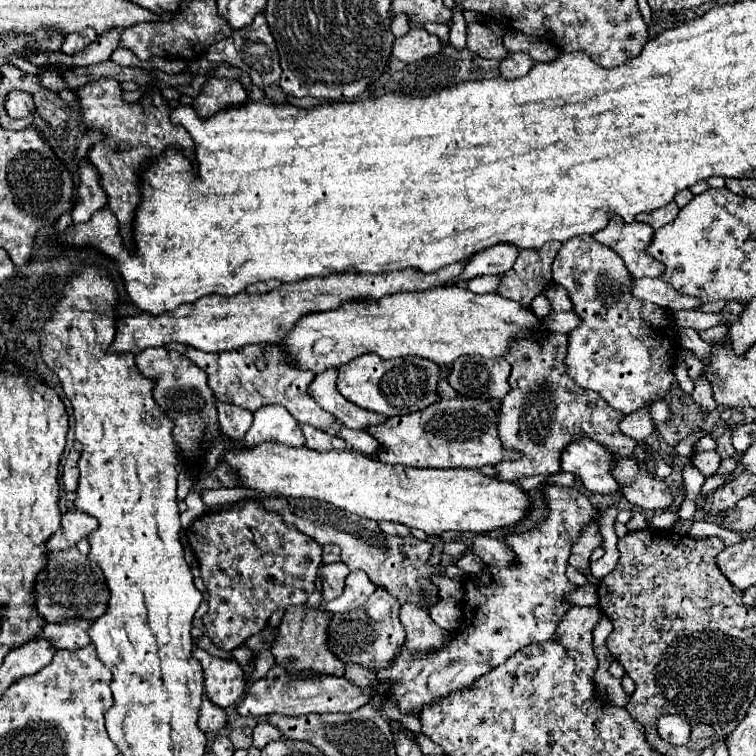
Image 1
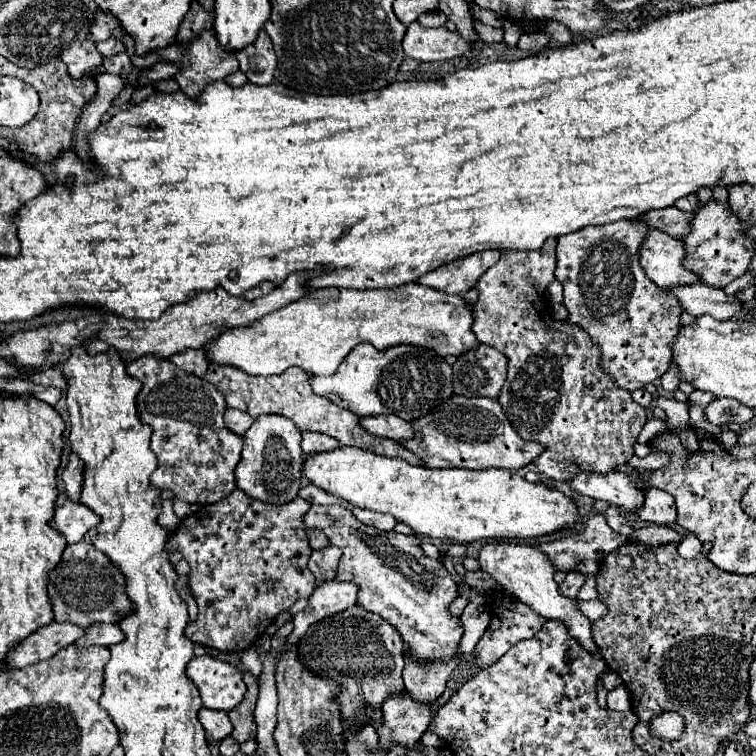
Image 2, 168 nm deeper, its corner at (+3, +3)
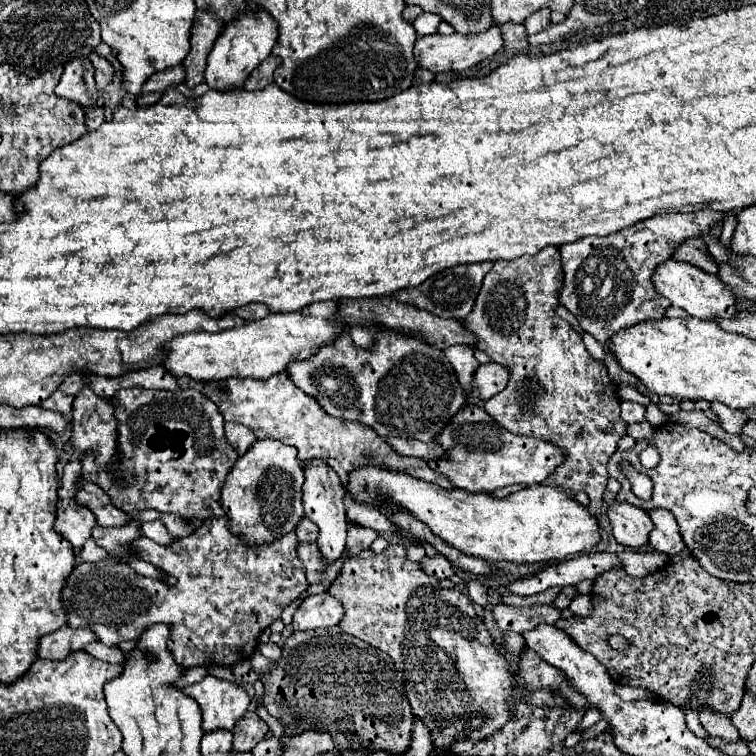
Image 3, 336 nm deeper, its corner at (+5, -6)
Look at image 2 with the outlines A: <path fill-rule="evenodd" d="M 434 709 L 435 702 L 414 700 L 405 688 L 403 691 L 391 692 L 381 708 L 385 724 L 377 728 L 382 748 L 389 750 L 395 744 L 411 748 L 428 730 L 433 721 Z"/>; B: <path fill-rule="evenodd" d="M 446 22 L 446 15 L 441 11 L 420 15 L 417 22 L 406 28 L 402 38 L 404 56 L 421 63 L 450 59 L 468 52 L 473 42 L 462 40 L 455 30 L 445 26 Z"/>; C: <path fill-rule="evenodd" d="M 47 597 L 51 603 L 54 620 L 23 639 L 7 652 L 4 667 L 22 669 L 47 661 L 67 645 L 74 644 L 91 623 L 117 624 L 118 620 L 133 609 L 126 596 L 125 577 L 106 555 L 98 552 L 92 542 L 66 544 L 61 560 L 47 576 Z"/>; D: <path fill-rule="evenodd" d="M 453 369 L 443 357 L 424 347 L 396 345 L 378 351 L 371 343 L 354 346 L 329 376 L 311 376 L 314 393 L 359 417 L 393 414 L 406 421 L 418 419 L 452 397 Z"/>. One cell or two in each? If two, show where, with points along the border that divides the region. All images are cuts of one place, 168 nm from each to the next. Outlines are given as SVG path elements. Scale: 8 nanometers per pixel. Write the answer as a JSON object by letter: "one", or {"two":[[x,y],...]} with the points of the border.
{"A":"one","B":{"two":[[416,22],[424,26],[444,26]]},"C":{"two":[[54,620],[70,622],[84,628]]},"D":"one"}

